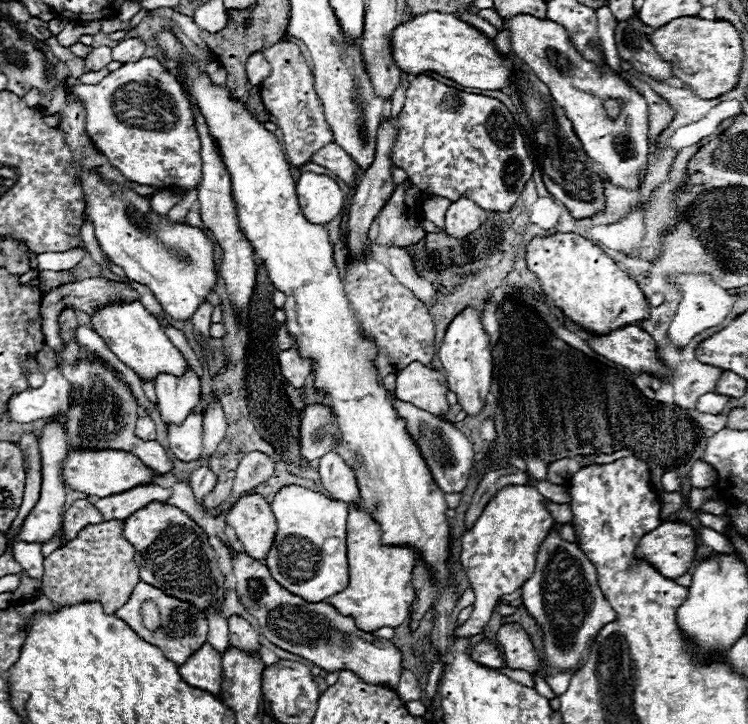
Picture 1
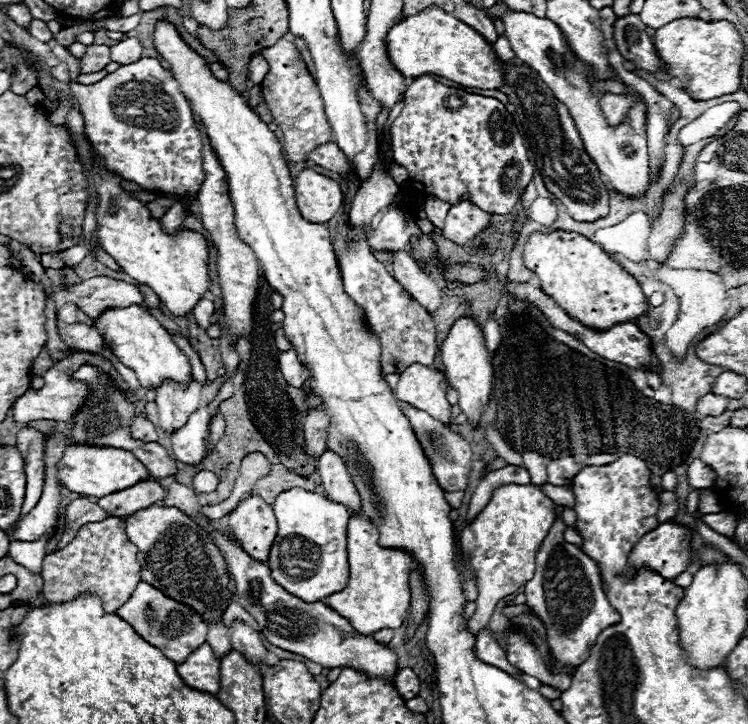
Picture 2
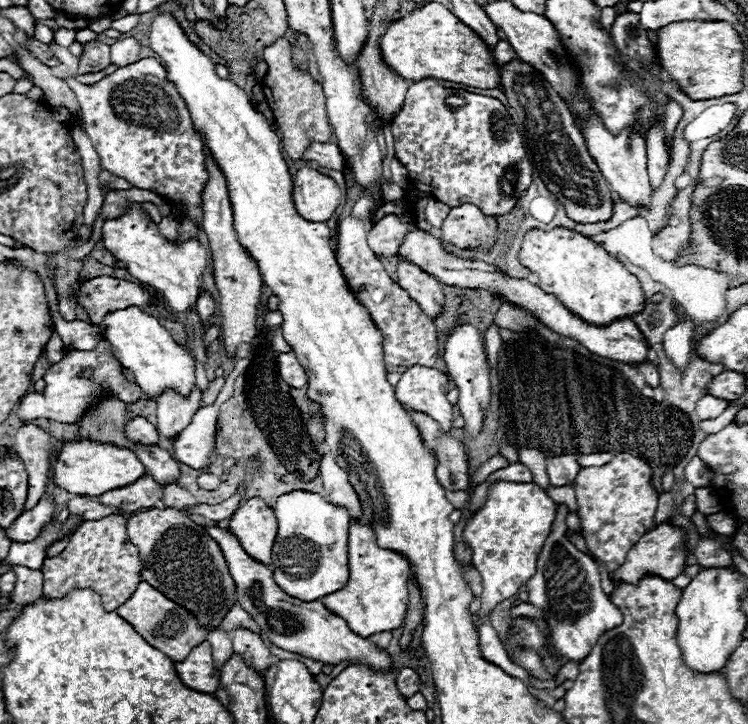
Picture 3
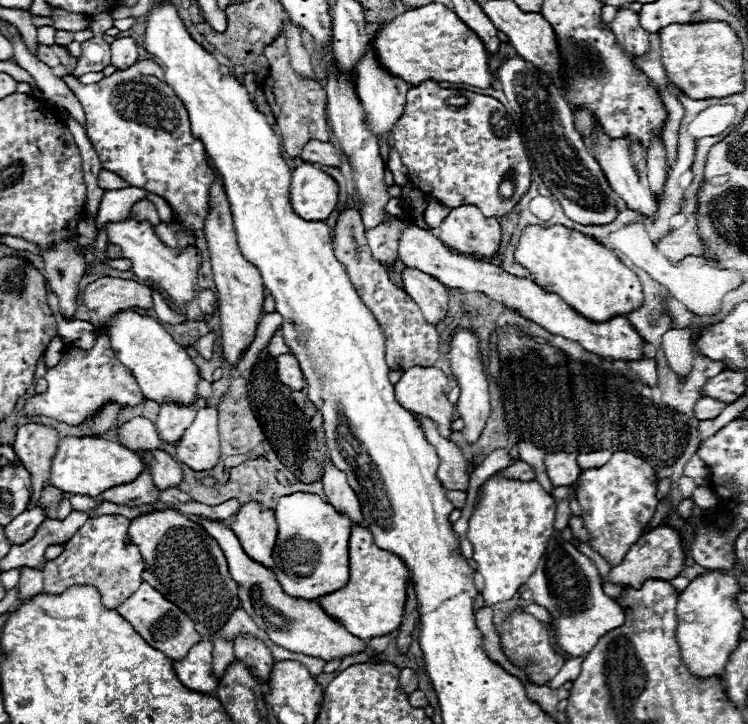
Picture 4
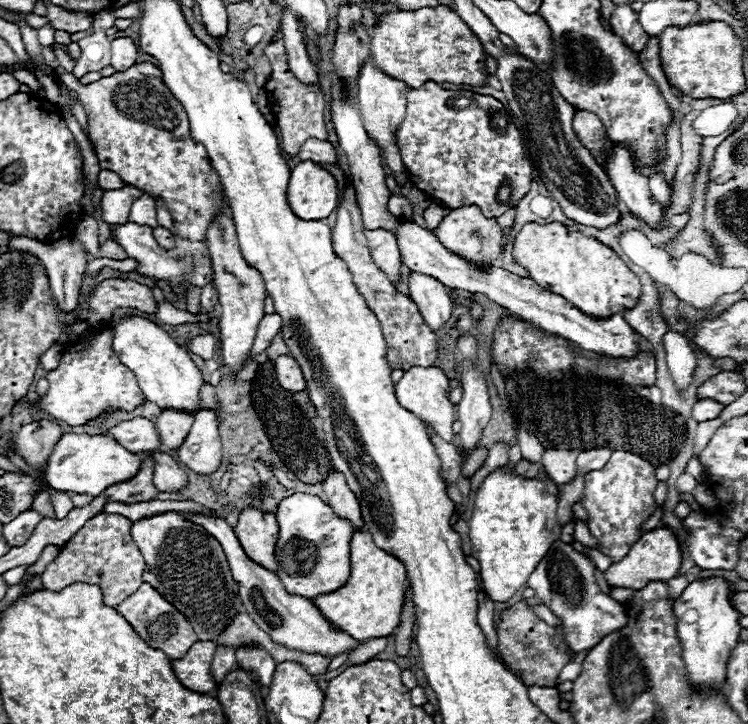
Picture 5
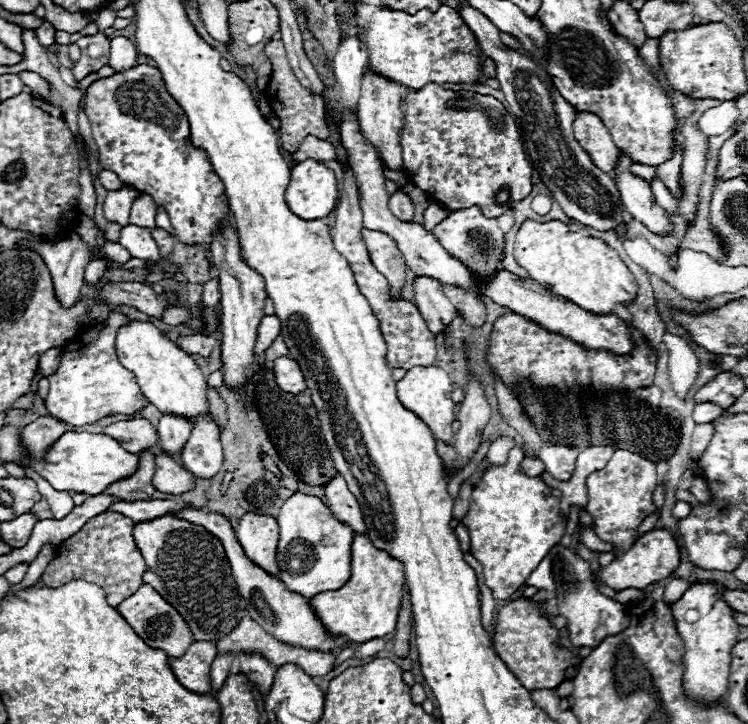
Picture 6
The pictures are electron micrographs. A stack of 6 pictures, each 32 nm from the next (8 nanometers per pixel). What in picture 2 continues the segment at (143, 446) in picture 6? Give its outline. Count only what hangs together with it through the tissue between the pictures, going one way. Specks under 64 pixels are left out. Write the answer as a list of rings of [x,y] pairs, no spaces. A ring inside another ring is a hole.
[[[138,416],[138,418],[134,420],[132,436],[138,438],[138,440],[142,440],[142,442],[156,442],[156,440],[158,440],[156,426],[154,426],[148,418],[142,418],[142,416]]]

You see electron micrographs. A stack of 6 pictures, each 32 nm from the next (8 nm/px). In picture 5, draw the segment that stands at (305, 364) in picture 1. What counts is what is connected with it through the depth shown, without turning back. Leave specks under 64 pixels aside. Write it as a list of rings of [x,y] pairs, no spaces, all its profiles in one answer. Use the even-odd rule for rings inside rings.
[[[290,354],[276,358],[274,366],[276,366],[276,376],[278,376],[278,382],[282,388],[286,388],[290,392],[302,392],[306,388],[306,380],[302,376],[302,370]]]

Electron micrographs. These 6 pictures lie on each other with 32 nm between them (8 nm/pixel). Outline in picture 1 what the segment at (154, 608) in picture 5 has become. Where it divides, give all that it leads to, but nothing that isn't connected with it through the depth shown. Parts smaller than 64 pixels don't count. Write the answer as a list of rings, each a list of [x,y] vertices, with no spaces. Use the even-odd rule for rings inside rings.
[[[138,582],[134,592],[130,594],[130,600],[116,612],[116,616],[120,620],[124,620],[142,640],[150,642],[152,646],[160,648],[164,652],[164,656],[168,660],[172,660],[174,664],[184,664],[196,650],[200,650],[204,644],[206,644],[206,638],[208,638],[208,620],[204,616],[202,610],[198,610],[194,604],[188,604],[184,600],[178,600],[174,596],[168,596],[164,594],[162,590],[146,584],[146,582]],[[142,600],[154,600],[158,604],[158,610],[160,610],[160,620],[162,620],[162,628],[158,632],[150,632],[142,626],[142,618],[140,618],[140,604]]]

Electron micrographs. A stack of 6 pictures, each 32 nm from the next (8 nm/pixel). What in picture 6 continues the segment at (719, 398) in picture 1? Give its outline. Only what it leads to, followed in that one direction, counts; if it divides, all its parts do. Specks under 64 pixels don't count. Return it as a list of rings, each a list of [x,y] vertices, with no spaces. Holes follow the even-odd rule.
[[[705,402],[696,404],[693,410],[693,419],[696,423],[706,423],[718,418],[722,414],[722,408],[712,404],[712,402]]]

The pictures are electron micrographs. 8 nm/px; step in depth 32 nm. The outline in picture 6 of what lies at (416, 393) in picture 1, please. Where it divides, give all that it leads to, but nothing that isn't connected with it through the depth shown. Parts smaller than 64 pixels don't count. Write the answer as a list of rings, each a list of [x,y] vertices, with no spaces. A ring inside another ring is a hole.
[[[414,366],[404,374],[402,380],[396,382],[396,394],[402,406],[414,412],[418,418],[422,418],[430,426],[432,434],[444,440],[446,444],[452,442],[454,436],[452,422],[456,420],[456,404],[450,400],[450,392],[452,392],[452,380],[446,374],[446,370],[438,366]]]

